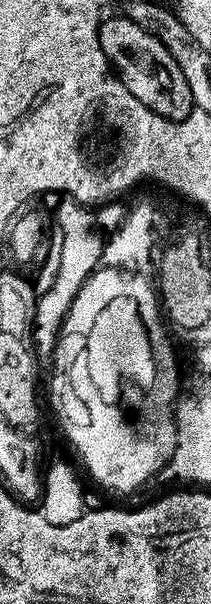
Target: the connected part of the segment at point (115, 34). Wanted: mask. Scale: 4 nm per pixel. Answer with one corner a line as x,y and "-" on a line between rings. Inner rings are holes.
127,17
119,18
105,18
100,24
100,48
112,64
113,72
154,114
164,119
185,119
193,111
194,104
190,85
186,83
178,62
167,51
166,45
145,27

